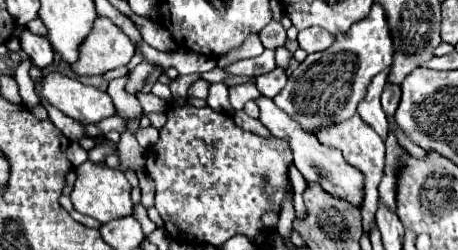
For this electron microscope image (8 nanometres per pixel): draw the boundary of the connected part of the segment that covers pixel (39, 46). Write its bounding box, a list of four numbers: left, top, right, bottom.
[20,29,52,69]

